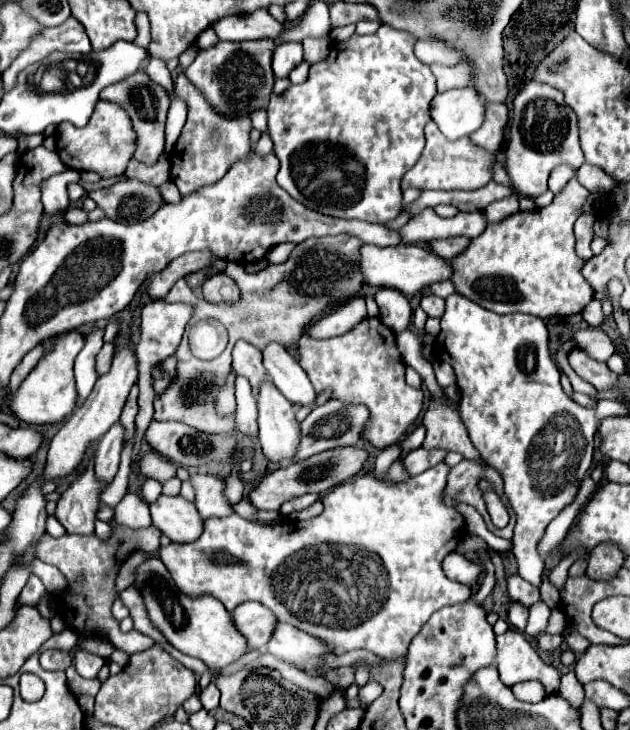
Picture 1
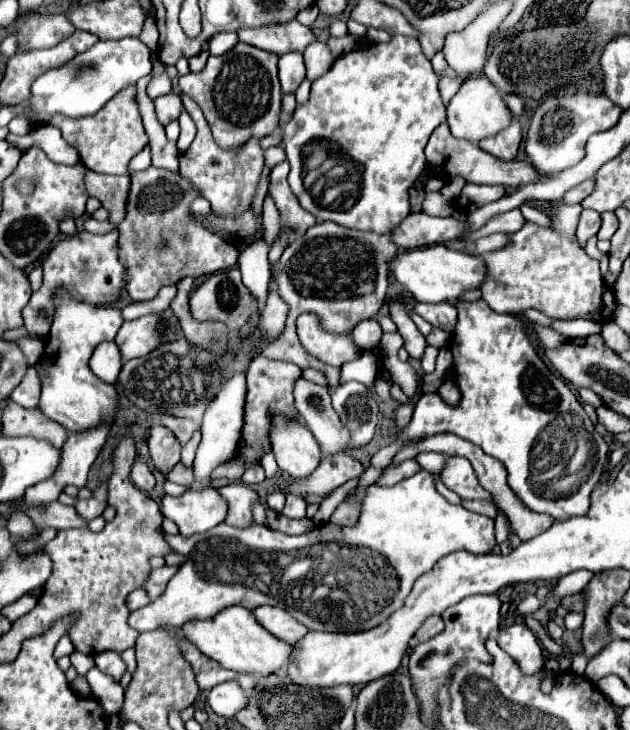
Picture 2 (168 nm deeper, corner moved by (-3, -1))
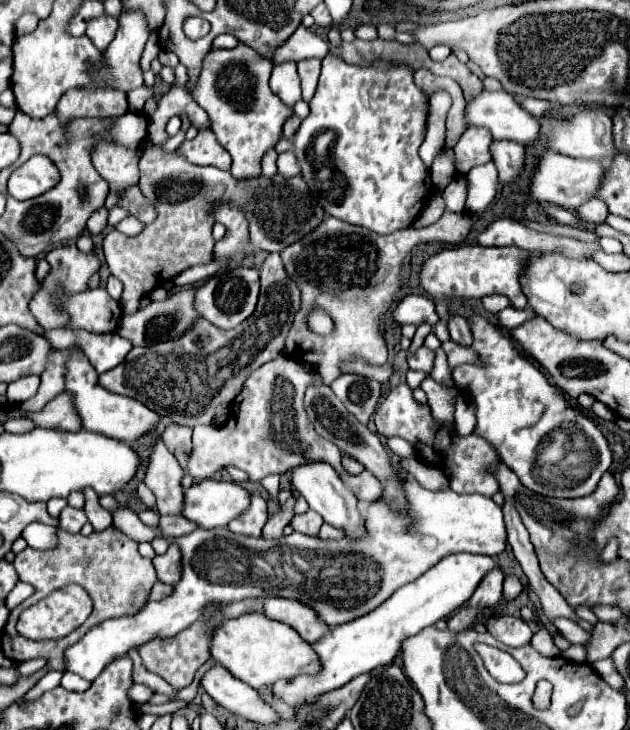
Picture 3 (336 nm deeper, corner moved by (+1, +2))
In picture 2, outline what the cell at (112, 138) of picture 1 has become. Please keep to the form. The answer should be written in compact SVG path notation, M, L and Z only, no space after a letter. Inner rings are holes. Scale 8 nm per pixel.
M127 86L99 114L93 114L91 118L79 118L79 122L71 118L55 118L51 122L57 126L69 146L73 146L79 152L81 162L99 174L129 174L129 160L139 154L147 144L147 132L143 128L143 118L139 114L137 104L137 86Z

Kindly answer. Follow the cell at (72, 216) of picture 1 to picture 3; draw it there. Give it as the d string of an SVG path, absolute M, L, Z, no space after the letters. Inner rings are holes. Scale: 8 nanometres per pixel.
M127 217L127 219L123 219L119 225L117 225L117 229L121 231L121 233L125 233L125 235L137 235L137 233L141 233L143 231L143 223L137 219L137 217Z

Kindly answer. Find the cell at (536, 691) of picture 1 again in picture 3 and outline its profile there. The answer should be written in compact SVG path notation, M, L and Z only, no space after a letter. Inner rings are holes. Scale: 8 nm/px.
M545 679L537 683L535 693L533 693L533 705L537 709L547 709L551 705L551 694L553 686Z

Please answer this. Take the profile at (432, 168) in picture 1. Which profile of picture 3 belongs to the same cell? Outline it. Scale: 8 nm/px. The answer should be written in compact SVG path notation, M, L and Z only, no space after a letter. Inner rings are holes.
M547 151L539 157L533 183L531 183L531 195L539 203L551 203L565 209L579 209L583 203L593 199L593 195L599 191L605 177L605 165L591 159L575 159L569 155L559 155L555 151Z

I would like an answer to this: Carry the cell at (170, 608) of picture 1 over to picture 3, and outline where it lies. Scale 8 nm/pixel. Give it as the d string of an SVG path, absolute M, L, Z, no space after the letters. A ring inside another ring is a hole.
M247 613L237 619L227 619L211 639L211 657L223 665L233 677L241 679L253 689L273 685L279 679L295 679L299 675L317 675L321 659L311 643L287 623L265 617L263 613Z

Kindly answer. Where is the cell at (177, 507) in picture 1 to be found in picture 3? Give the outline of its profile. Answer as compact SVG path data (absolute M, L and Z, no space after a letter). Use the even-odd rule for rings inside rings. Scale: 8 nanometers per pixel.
M203 479L185 491L183 515L203 529L227 527L249 509L251 493L233 481Z

